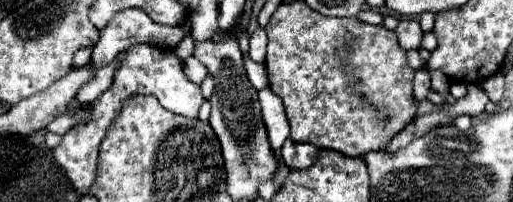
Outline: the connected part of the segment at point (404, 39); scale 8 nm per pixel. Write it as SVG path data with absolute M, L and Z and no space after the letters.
M409 19L399 21L395 33L397 33L397 39L399 39L399 43L401 43L401 47L403 47L405 51L409 51L409 49L419 49L419 47L421 47L423 31L421 31L421 25L419 25L417 21L409 21Z

